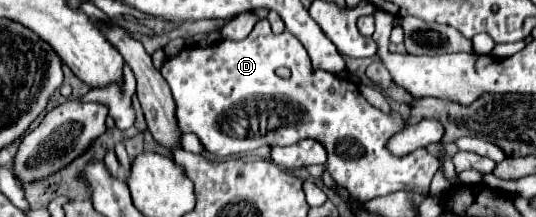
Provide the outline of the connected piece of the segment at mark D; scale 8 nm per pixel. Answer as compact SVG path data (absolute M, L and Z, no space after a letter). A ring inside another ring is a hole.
M267 19L257 21L249 37L245 37L243 41L219 41L211 47L185 47L177 57L163 63L161 75L165 77L175 97L181 131L195 133L201 139L203 147L217 157L253 151L261 145L293 145L301 139L317 139L327 149L327 169L333 181L345 187L353 199L361 201L389 195L399 189L427 193L429 183L439 169L439 161L425 149L417 149L405 157L393 157L385 149L385 143L391 135L399 133L405 127L403 117L395 111L391 115L385 115L379 109L371 107L353 81L339 79L337 75L321 69L315 71L309 53L305 51L301 41L289 31L275 35ZM277 67L289 67L291 77L277 77Z

